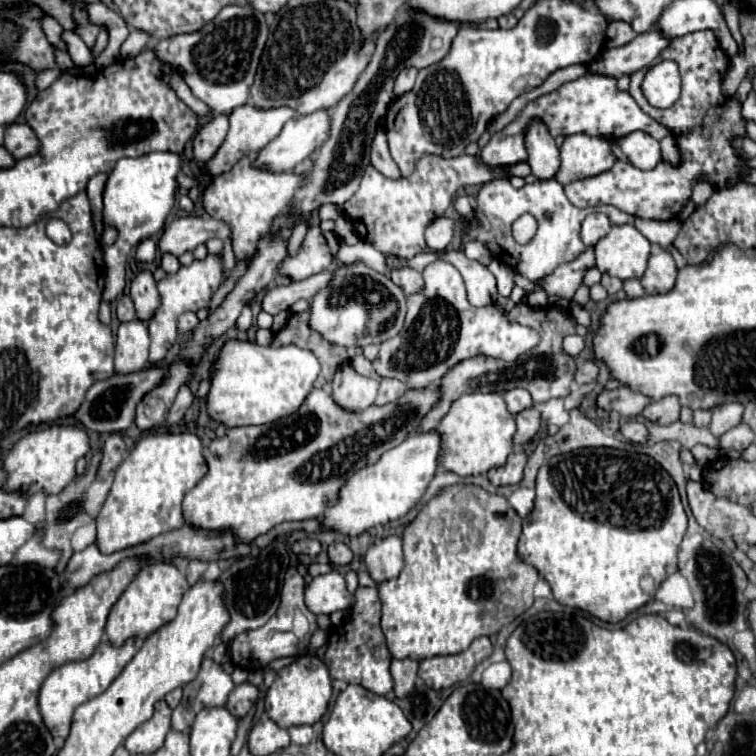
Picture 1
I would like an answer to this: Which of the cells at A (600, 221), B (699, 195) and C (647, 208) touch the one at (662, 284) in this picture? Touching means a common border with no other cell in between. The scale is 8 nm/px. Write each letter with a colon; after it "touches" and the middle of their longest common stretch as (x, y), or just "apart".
A: apart
B: apart
C: apart

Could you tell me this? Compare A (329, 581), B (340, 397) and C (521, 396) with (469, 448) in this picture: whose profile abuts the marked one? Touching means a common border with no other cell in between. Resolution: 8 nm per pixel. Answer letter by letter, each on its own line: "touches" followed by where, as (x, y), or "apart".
A: apart
B: apart
C: touches (506, 406)

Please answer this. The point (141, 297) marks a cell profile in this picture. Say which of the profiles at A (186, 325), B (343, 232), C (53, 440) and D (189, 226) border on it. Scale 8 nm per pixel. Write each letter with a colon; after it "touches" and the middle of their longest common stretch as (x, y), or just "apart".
A: apart
B: apart
C: apart
D: apart

